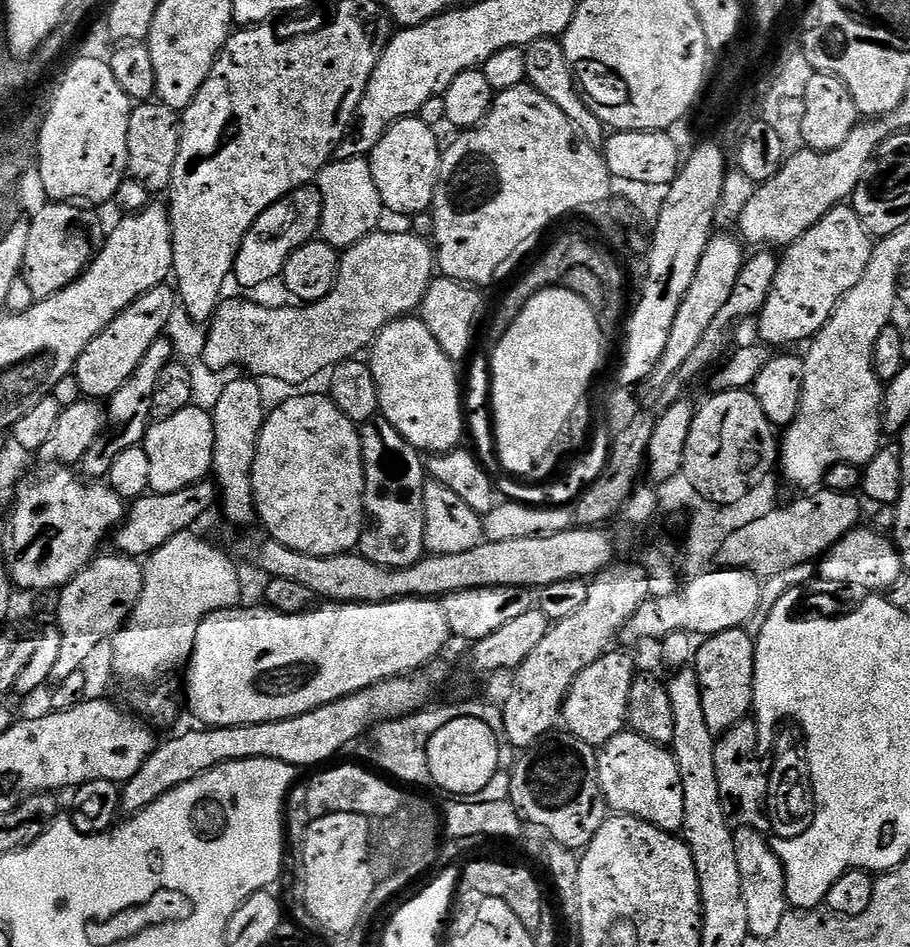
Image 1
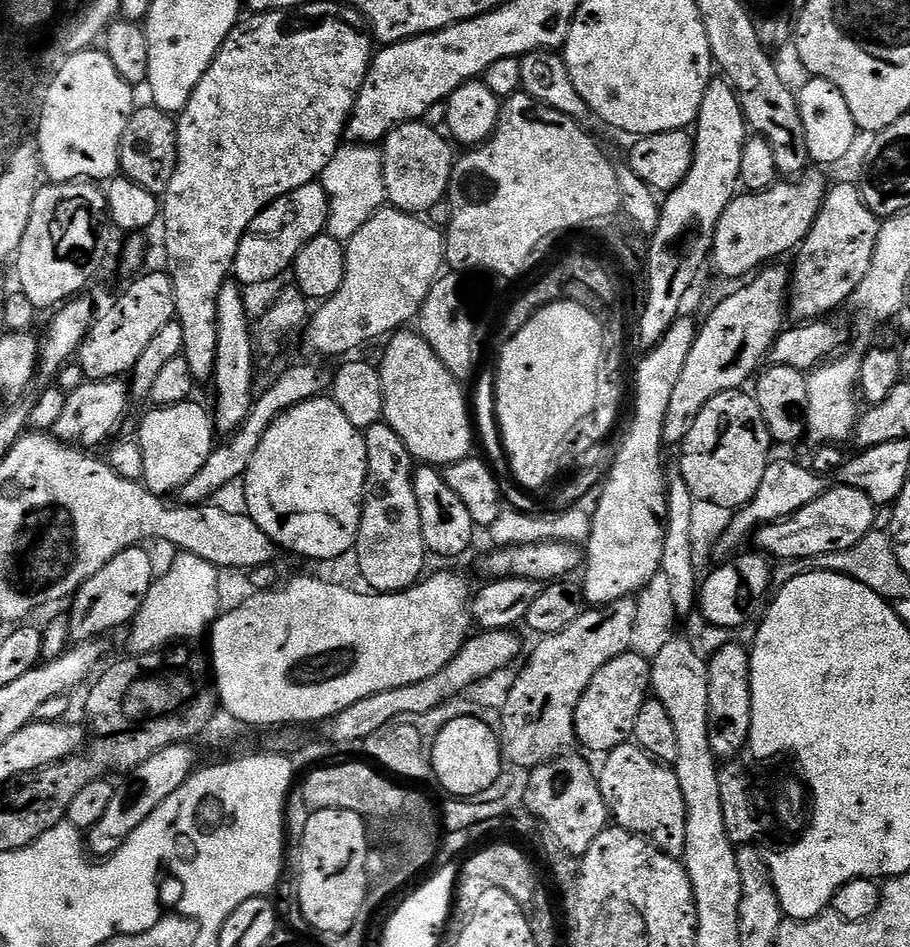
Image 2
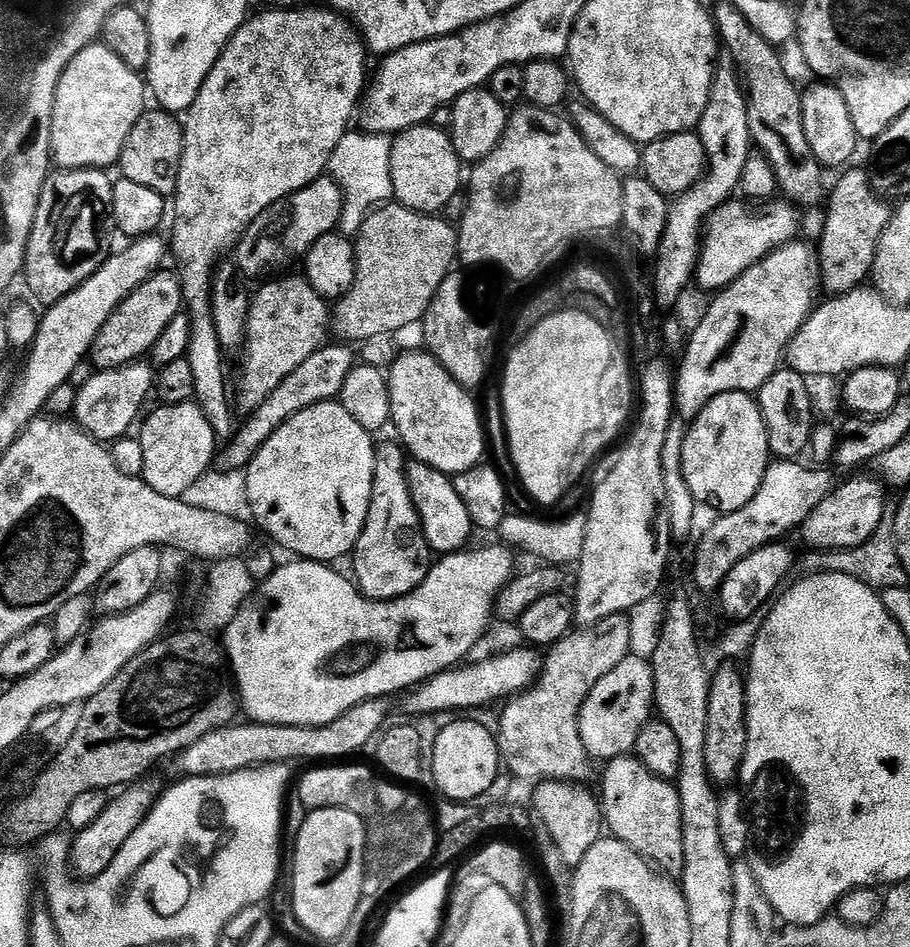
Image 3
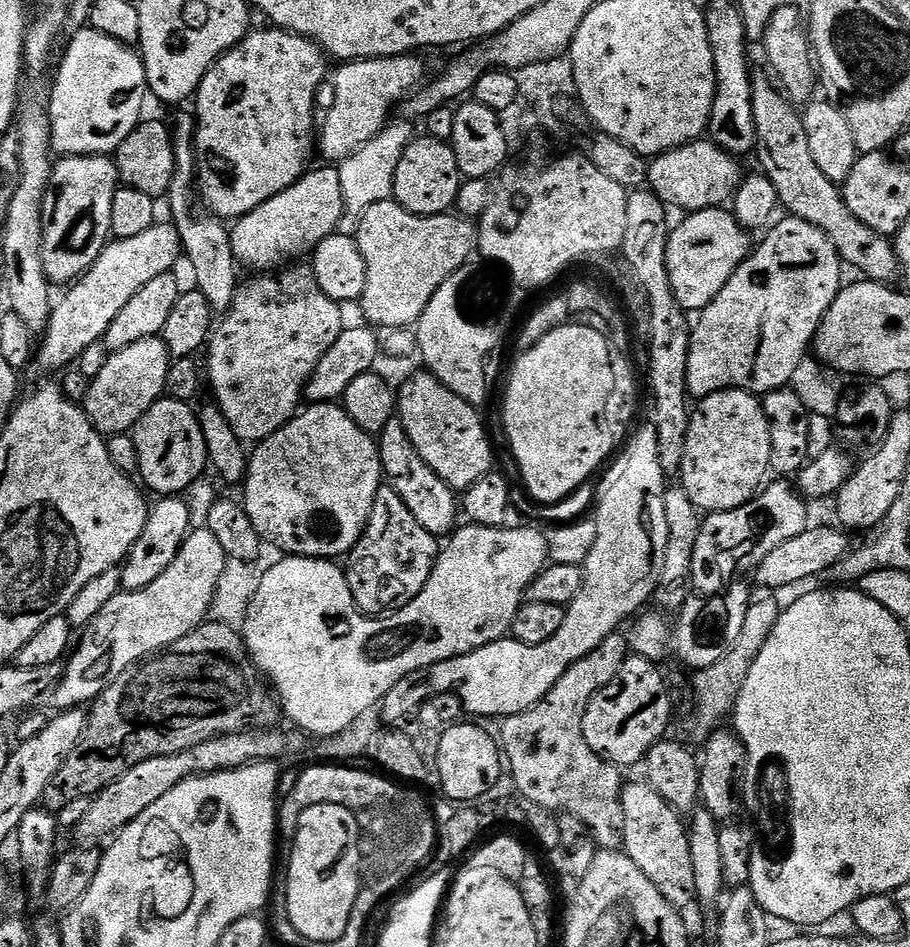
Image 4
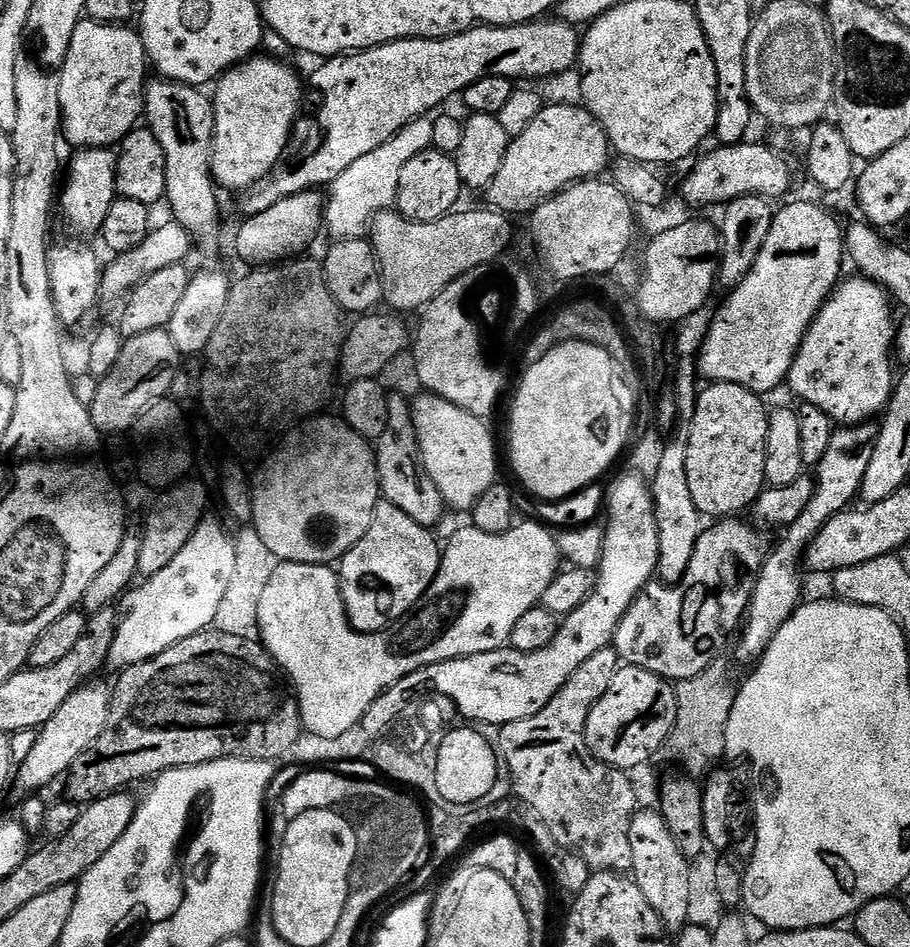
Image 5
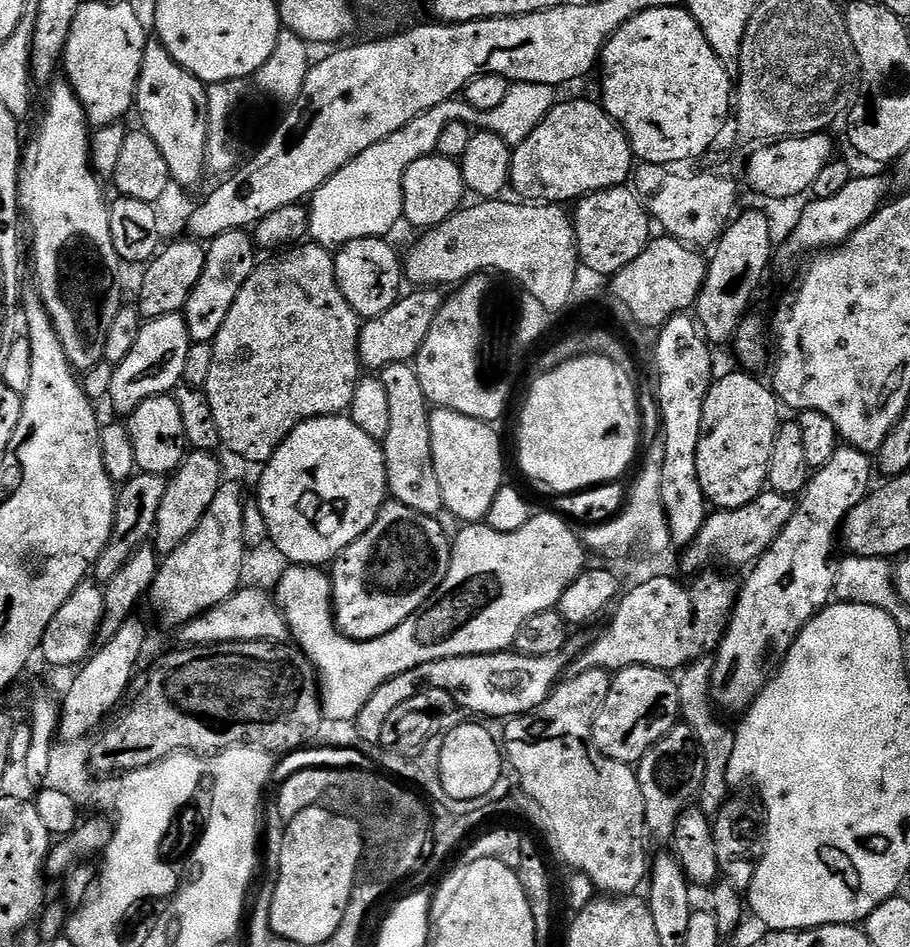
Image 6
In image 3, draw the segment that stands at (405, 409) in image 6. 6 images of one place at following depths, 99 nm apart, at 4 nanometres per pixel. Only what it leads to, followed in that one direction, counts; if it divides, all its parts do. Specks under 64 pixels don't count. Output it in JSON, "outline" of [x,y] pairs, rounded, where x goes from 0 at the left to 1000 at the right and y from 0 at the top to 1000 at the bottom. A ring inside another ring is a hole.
{"outline":[[[456,484],[447,487],[444,501],[446,513],[451,517],[451,526],[455,530],[455,539],[459,539],[462,559],[466,561],[471,579],[479,585],[507,582],[515,573],[513,570],[518,568],[519,562],[521,563],[521,554],[516,543],[512,543],[512,534],[509,533],[508,526],[503,526],[503,517],[499,517],[498,504],[477,496]]]}

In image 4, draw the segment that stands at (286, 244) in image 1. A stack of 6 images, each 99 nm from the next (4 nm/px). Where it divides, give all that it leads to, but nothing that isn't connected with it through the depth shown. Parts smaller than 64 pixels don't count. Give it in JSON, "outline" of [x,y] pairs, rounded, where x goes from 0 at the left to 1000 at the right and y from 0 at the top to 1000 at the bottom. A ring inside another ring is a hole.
{"outline":[[[344,176],[323,196],[258,233],[254,247],[260,280],[269,279],[281,289],[298,289],[333,276],[358,251],[370,248],[380,231],[376,188],[373,176],[356,176],[360,177]]]}

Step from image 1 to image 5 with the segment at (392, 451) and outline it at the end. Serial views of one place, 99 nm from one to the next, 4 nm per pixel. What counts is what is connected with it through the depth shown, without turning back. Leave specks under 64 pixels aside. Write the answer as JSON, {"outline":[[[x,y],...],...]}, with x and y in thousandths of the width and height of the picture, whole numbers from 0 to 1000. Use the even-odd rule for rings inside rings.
{"outline":[[[425,530],[413,533],[413,542],[400,567],[371,592],[378,642],[382,646],[382,656],[392,667],[421,667],[432,657],[456,643],[457,637],[466,630],[484,601],[486,574],[485,571],[479,571],[479,564],[476,559],[455,551],[455,547],[451,547],[451,543],[445,543],[443,539],[437,539],[437,534]]]}

